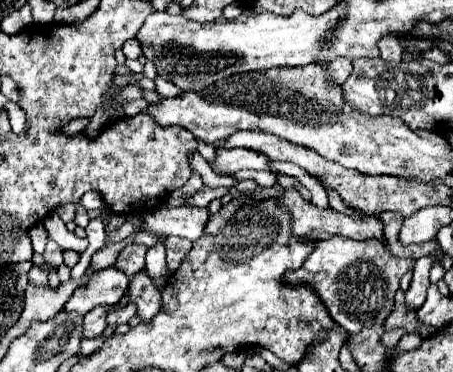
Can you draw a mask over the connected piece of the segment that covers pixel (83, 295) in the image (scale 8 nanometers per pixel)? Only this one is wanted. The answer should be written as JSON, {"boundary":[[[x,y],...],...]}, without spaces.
{"boundary":[[[116,269],[98,271],[86,287],[80,287],[72,293],[68,303],[64,305],[66,313],[86,315],[96,305],[116,305],[124,295],[130,279]]]}

